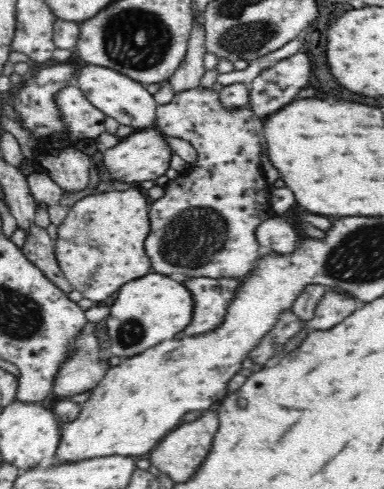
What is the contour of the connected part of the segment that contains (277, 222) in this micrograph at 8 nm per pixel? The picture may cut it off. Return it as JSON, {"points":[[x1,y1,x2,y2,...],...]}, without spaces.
{"points":[[278,215,261,222,255,235,262,251,276,251,285,255,291,253,300,240,296,230]]}

